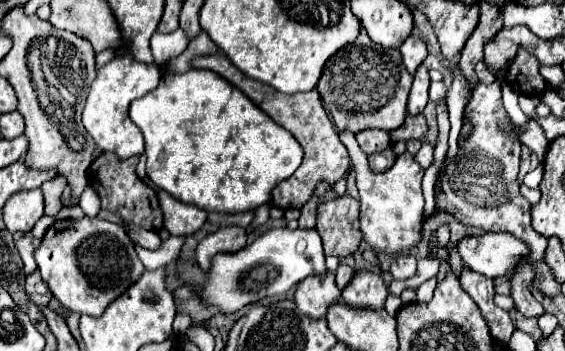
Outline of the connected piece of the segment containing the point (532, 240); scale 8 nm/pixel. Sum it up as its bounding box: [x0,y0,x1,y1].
[432,83,548,261]

